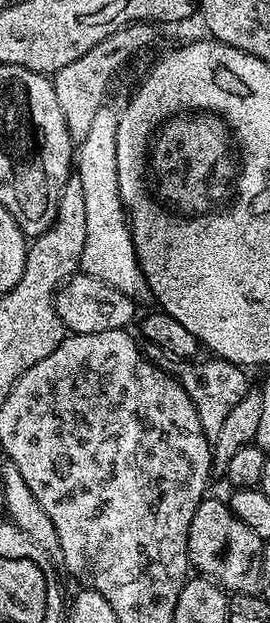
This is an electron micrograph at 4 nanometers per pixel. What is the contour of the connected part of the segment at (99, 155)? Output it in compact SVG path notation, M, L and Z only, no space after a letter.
M103 104L88 128L88 136L76 146L76 177L84 188L84 252L80 256L81 273L96 280L104 280L116 292L135 300L151 297L148 280L138 263L136 248L130 231L126 205L122 203L120 180L116 172L116 128L119 111Z

